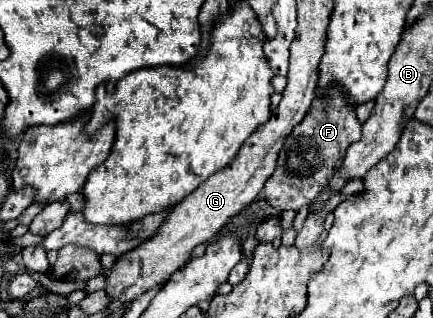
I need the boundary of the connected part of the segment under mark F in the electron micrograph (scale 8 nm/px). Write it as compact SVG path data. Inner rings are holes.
M338 89L328 93L324 99L314 101L308 115L294 127L286 137L286 143L280 151L276 171L264 185L264 199L278 211L294 209L298 211L304 205L310 205L320 189L328 183L332 171L342 163L346 147L352 141L360 139L360 123L356 119L354 107L346 103L344 93Z

